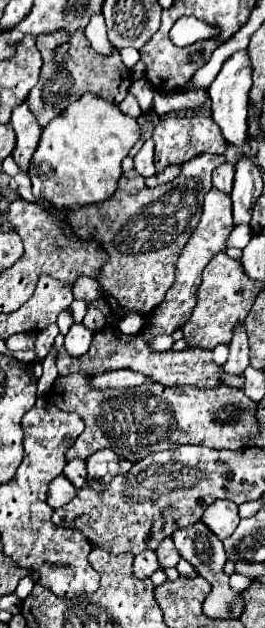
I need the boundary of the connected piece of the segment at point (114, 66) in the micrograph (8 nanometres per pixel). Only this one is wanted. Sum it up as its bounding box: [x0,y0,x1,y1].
[26,30,132,126]

